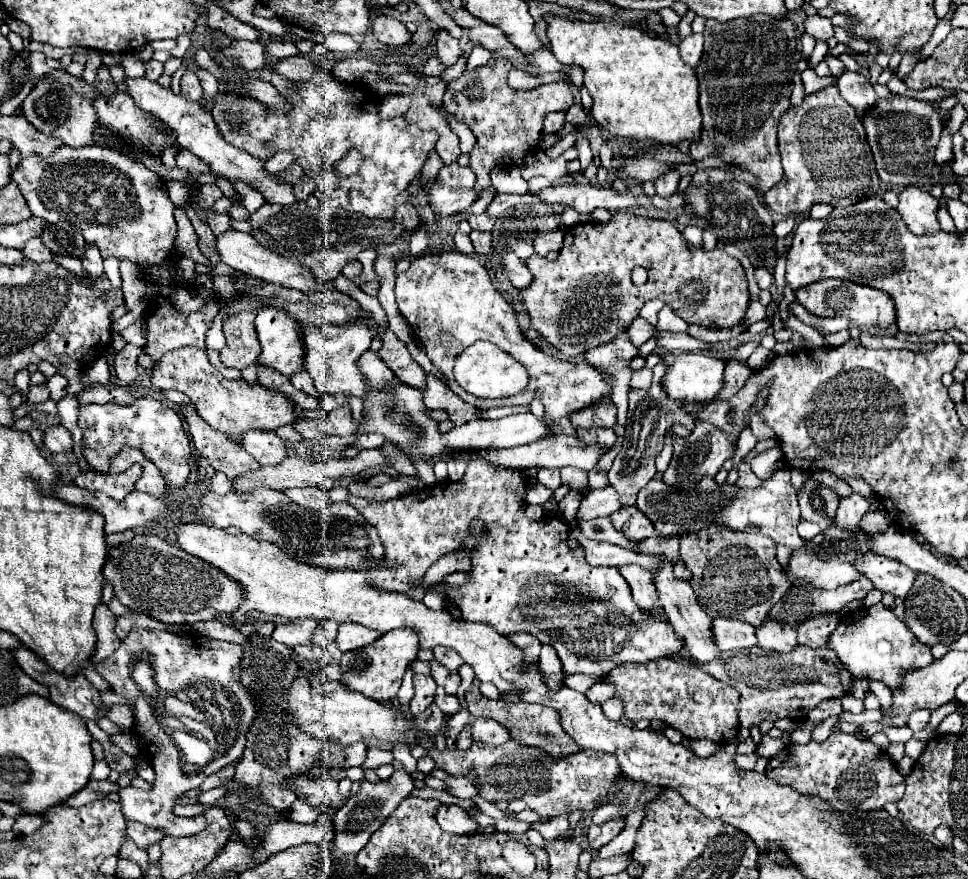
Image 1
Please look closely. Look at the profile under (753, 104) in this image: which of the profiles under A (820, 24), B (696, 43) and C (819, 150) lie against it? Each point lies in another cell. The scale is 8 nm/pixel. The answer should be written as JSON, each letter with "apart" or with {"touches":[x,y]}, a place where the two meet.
{"A":{"touches":[803,24]},"B":{"touches":[702,52]},"C":{"touches":[779,152]}}

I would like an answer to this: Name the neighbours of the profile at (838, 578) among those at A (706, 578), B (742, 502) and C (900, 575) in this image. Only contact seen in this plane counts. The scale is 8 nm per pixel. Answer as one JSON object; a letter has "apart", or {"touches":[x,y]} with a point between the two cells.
{"A":{"touches":[786,576]},"B":{"touches":[799,547]},"C":{"touches":[853,563]}}

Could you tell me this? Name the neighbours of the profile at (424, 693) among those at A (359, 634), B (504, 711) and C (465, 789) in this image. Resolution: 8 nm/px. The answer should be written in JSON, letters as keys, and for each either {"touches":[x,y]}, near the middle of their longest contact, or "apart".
{"A":"apart","B":"apart","C":"apart"}

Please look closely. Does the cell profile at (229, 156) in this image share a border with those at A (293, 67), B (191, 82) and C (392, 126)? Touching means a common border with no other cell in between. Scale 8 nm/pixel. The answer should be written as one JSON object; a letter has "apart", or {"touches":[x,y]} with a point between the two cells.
{"A":"apart","B":{"touches":[189,99]},"C":{"touches":[230,142]}}

